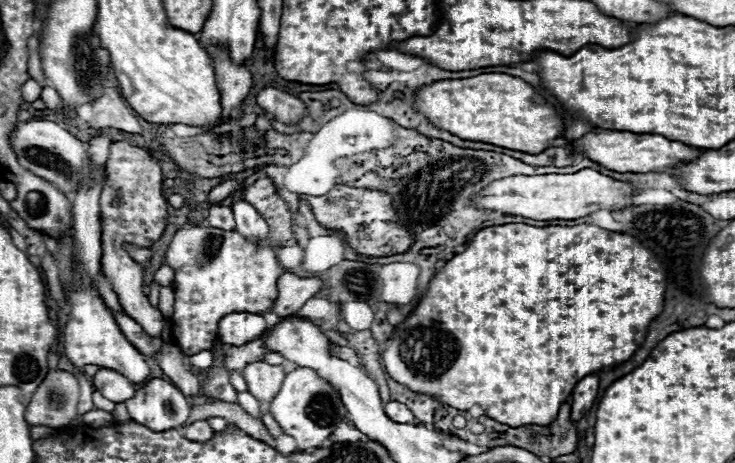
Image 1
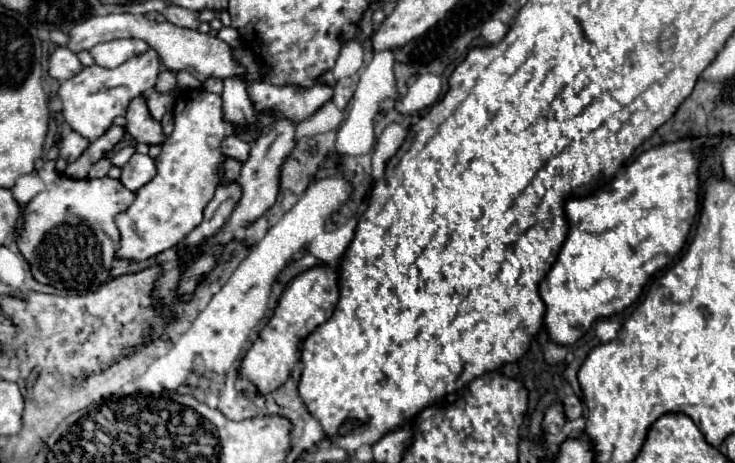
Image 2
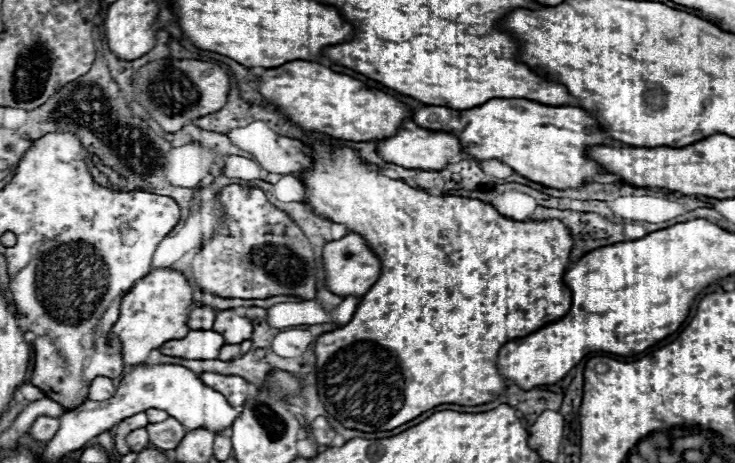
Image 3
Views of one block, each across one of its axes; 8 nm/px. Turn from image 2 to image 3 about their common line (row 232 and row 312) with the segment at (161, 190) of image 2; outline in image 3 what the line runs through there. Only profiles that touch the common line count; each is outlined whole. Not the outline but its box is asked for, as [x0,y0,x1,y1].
[110,268,192,366]

